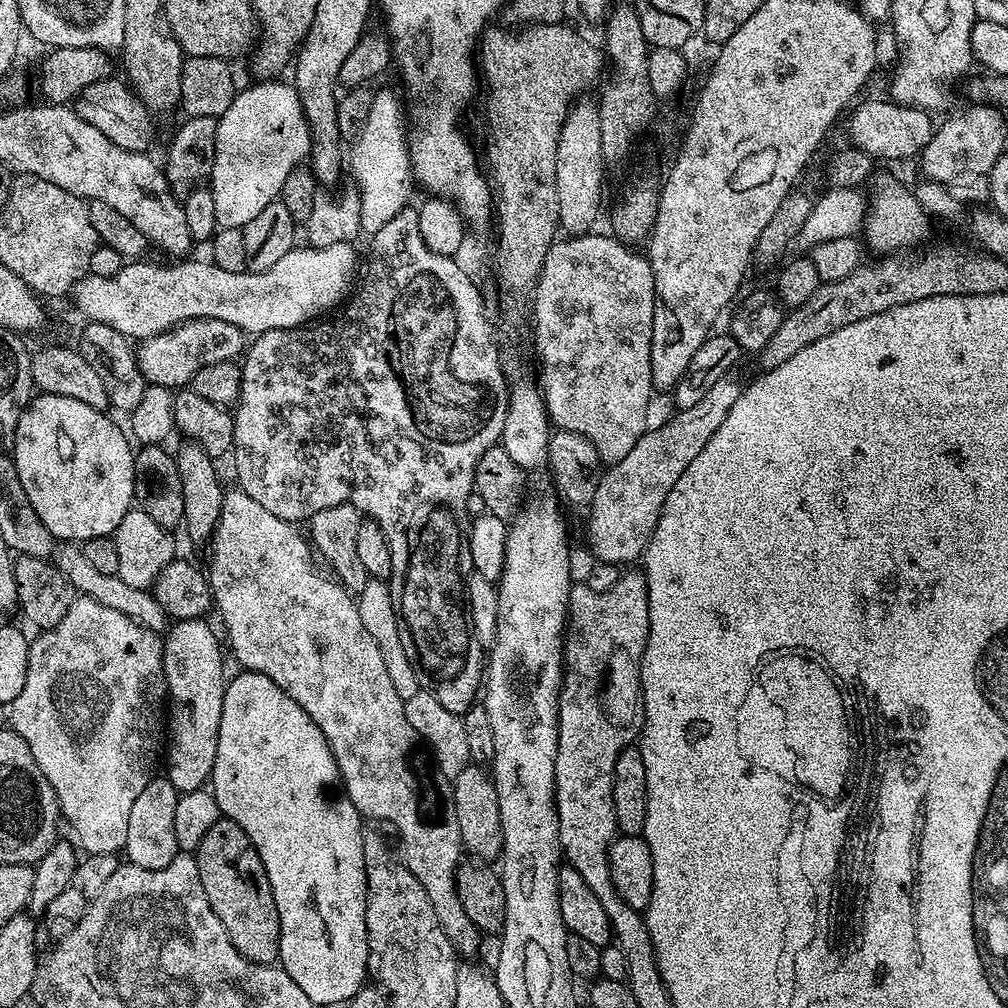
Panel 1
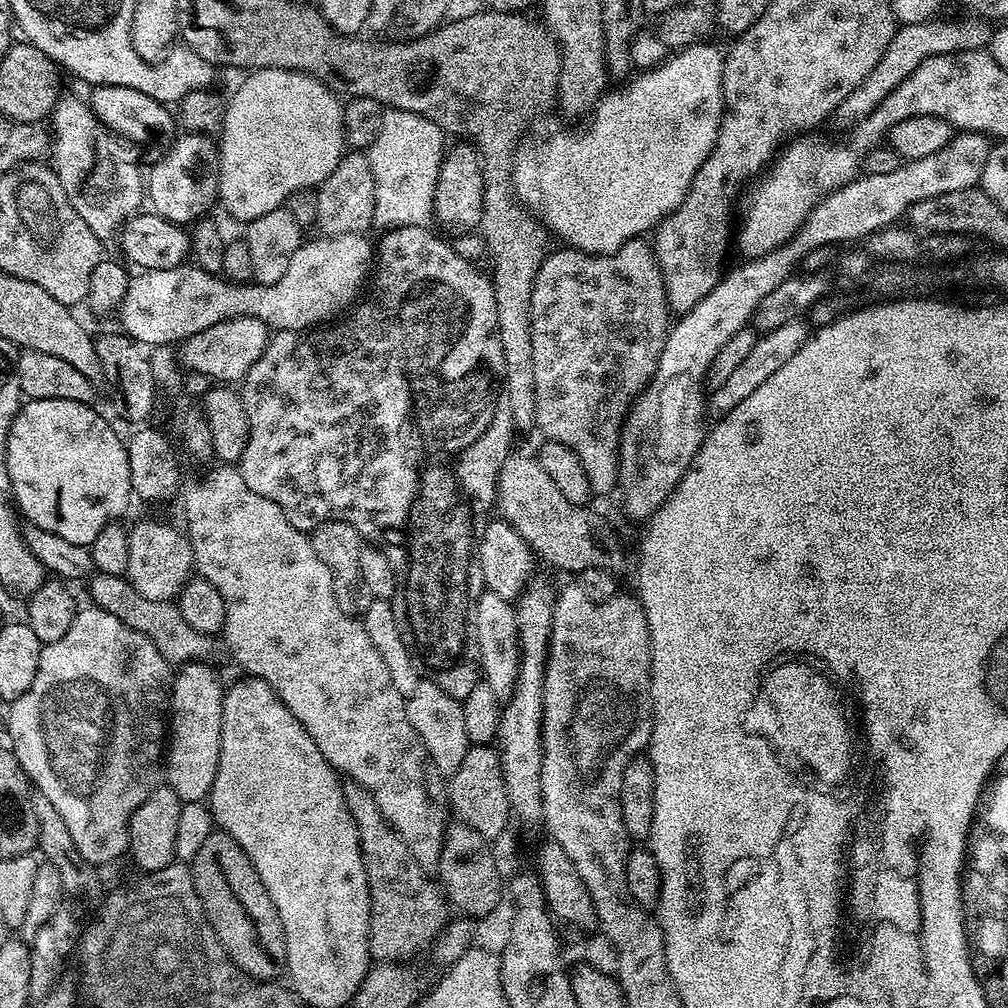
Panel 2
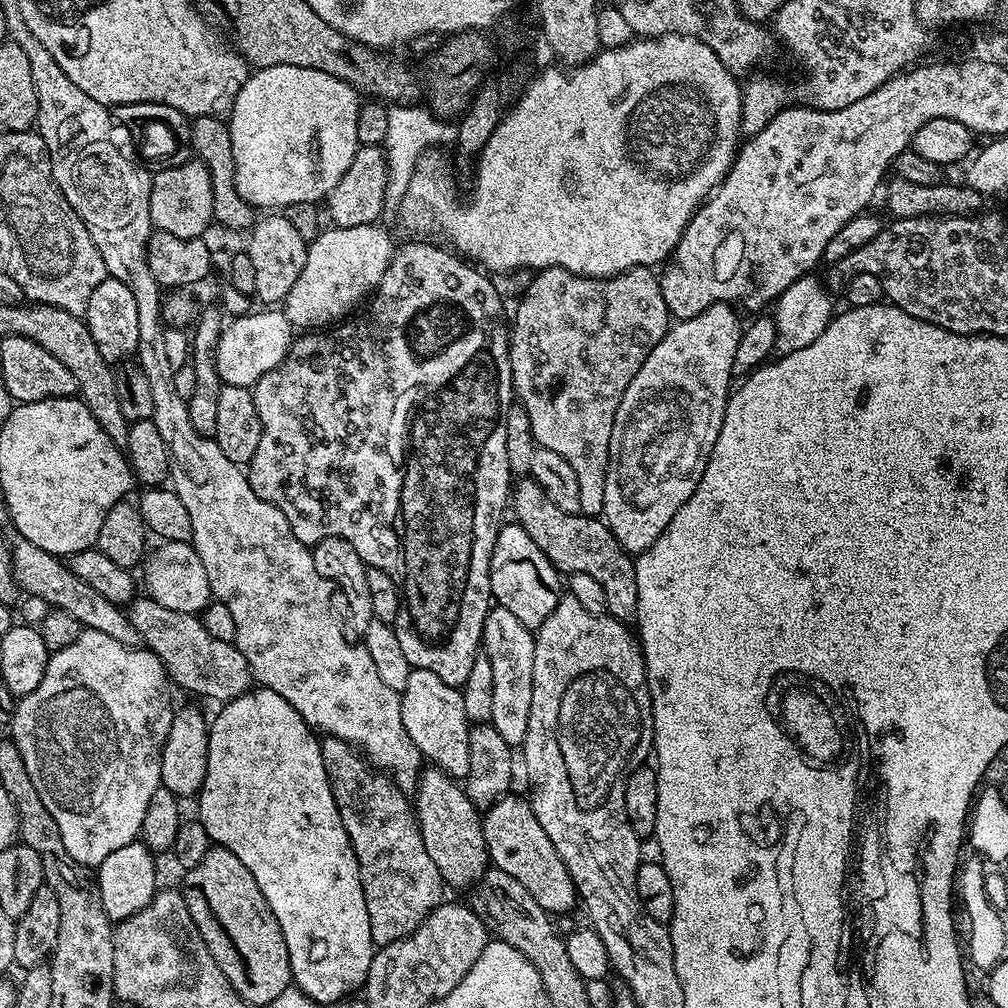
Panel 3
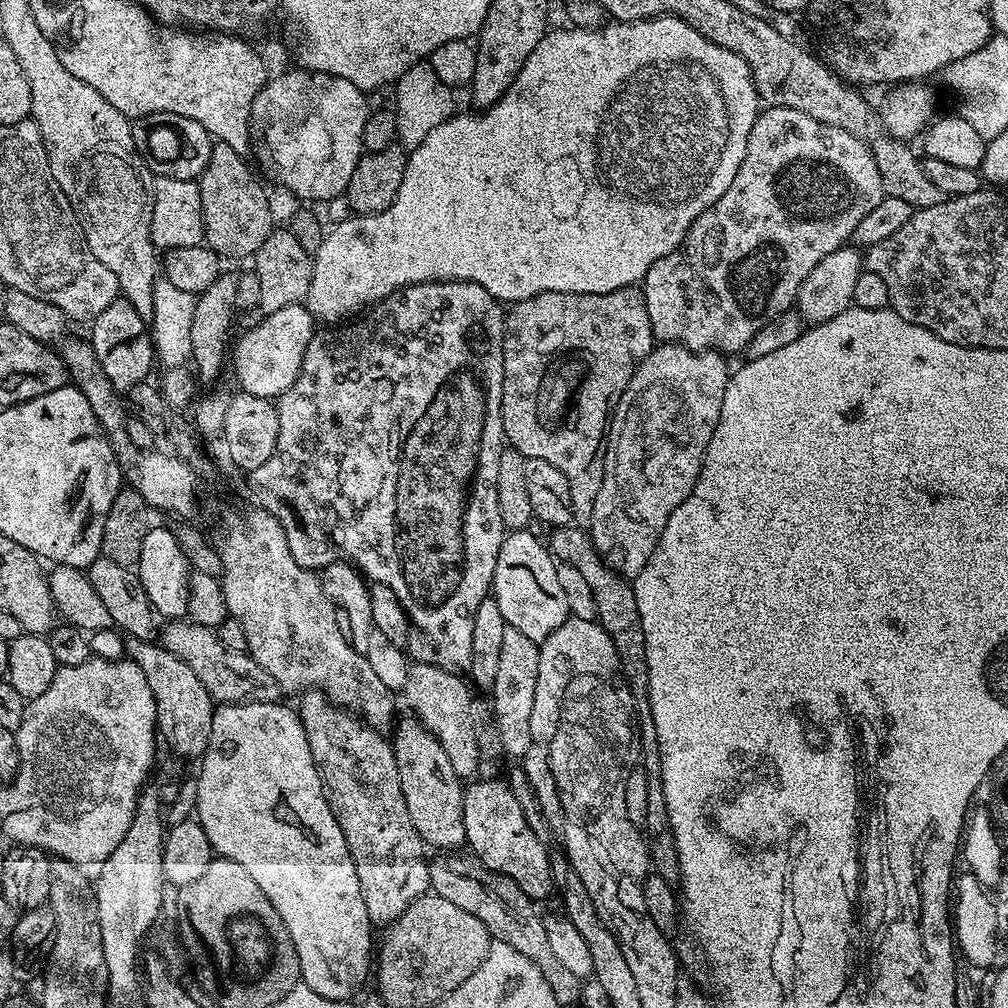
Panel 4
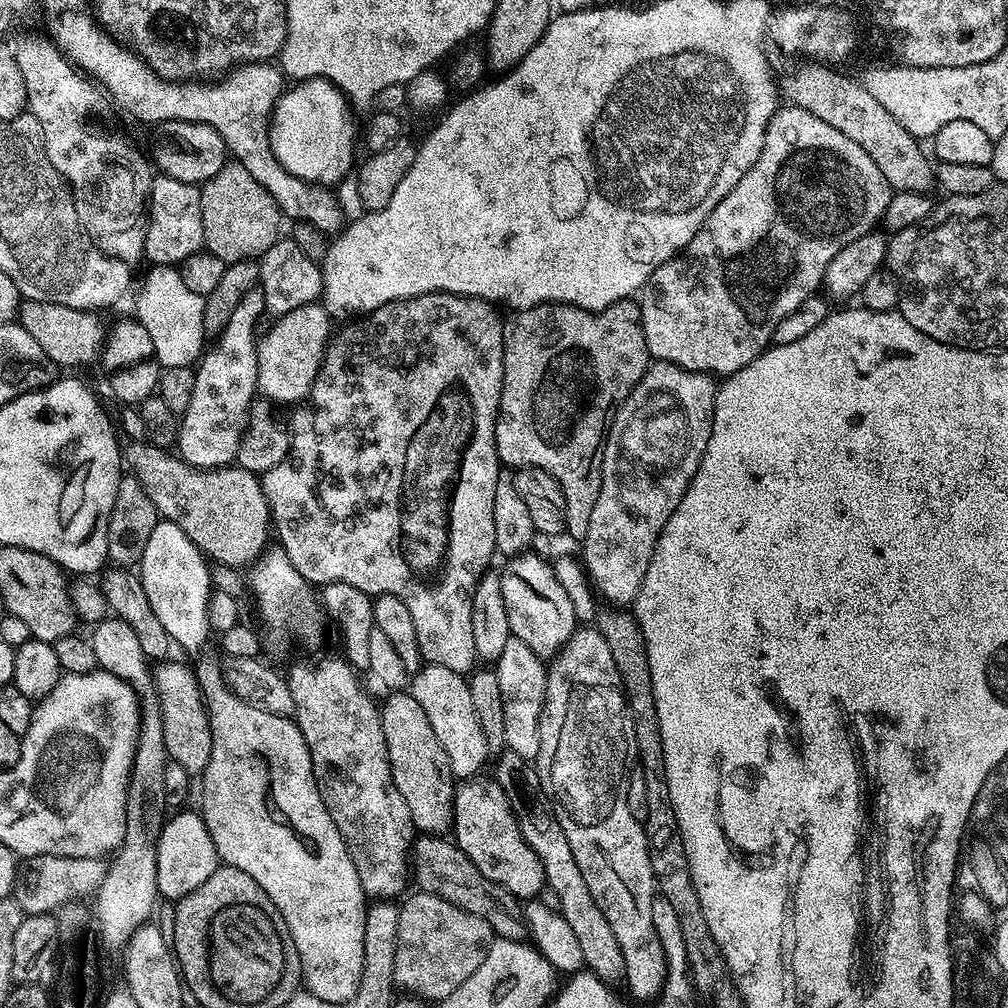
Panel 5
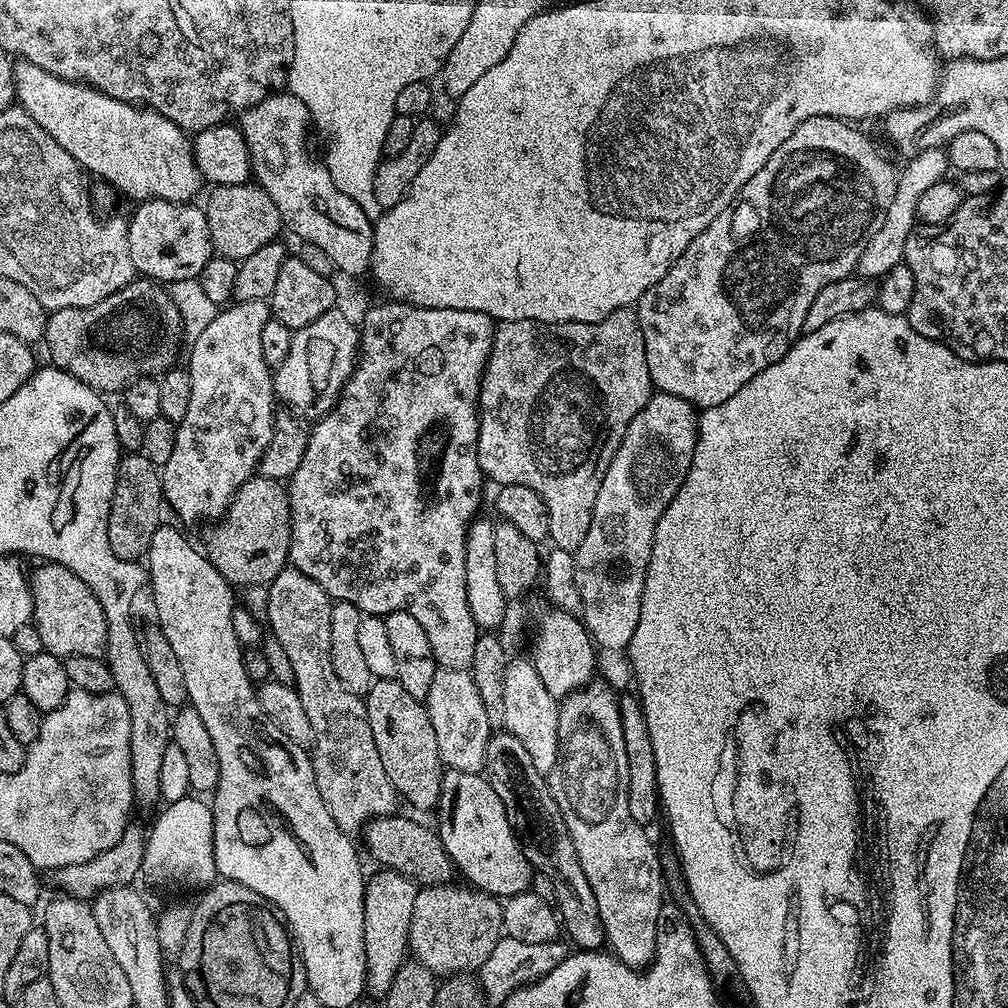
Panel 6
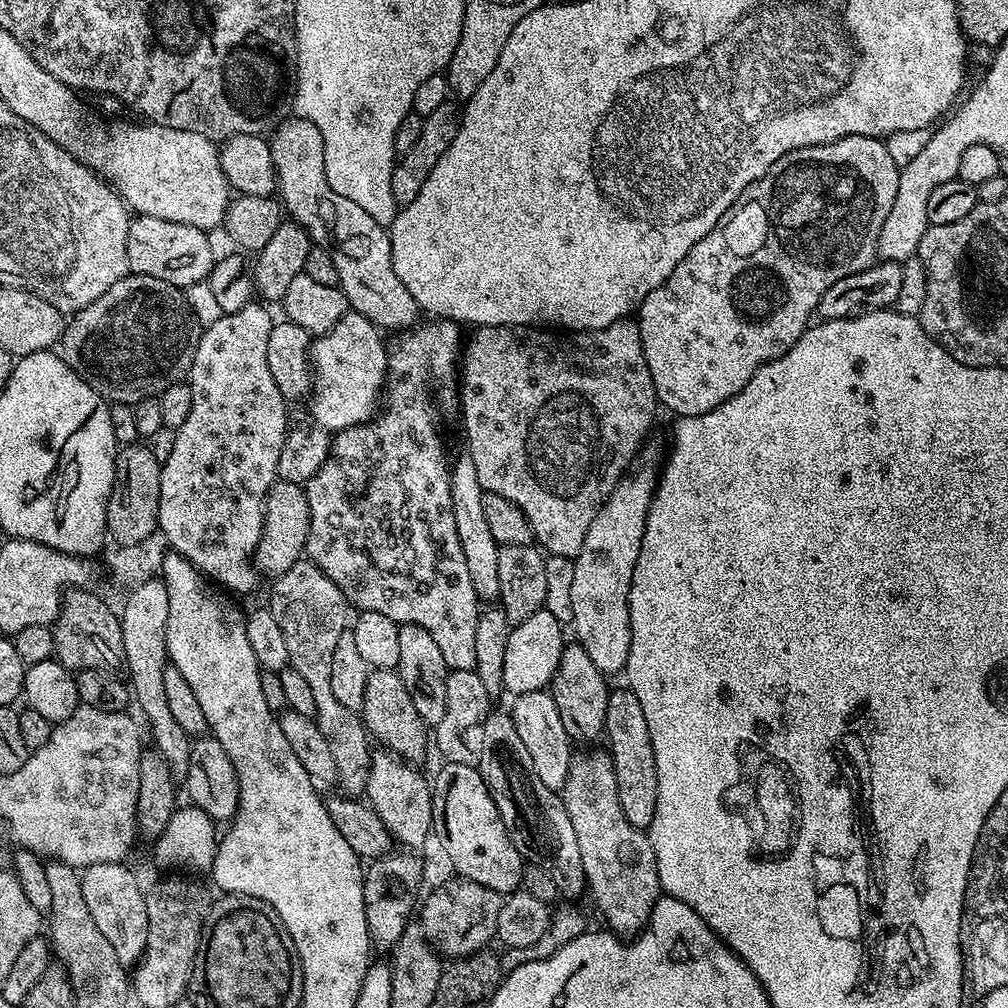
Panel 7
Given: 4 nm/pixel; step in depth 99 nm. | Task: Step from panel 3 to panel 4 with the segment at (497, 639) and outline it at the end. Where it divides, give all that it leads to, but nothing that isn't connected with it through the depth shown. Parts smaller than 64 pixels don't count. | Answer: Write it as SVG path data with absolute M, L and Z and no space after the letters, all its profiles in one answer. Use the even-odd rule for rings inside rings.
M510 627L502 634L498 675L494 677L490 699L502 734L502 746L509 757L523 758L530 750L530 714L534 711L534 688L538 686L539 653L537 641L526 638L526 634Z

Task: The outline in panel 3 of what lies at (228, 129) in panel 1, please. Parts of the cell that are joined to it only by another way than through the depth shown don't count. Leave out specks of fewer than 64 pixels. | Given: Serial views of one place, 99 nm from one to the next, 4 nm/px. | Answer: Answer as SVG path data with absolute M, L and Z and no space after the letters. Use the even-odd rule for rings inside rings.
M270 66L257 68L249 75L248 80L238 90L238 98L234 102L226 123L230 130L230 142L234 142L234 186L238 186L238 194L246 198L246 202L257 210L283 210L294 202L310 202L316 204L323 201L338 186L342 174L350 170L350 162L354 162L356 149L361 147L358 142L358 110L362 103L361 93L350 87L342 78L334 78L334 74L326 74L322 70L314 70L306 66Z

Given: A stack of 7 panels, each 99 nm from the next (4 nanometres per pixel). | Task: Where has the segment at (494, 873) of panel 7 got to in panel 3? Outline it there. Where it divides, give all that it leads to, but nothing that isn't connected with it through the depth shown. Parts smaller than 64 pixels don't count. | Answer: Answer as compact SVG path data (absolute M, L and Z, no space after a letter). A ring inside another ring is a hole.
M515 794L502 797L483 813L482 819L488 859L495 867L510 874L510 878L518 878L518 882L530 890L534 902L550 914L568 914L572 907L577 907L576 884L570 878L570 870L566 870L566 862L562 862L558 850L554 850L554 842L546 838L542 822L538 822L525 797L524 800Z

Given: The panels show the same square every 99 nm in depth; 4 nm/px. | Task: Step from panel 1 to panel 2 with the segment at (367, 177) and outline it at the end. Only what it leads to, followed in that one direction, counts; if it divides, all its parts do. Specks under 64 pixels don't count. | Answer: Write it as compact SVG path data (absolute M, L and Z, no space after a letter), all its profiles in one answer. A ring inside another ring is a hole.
M388 108L382 118L382 130L378 138L366 150L370 170L374 174L373 225L380 230L418 226L433 223L432 203L434 186L438 182L438 170L446 151L445 132L434 122L406 110Z

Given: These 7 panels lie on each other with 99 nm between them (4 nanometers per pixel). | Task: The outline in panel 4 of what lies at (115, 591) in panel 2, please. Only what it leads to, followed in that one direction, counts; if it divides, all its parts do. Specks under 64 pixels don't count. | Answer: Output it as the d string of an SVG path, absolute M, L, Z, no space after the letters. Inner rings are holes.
M172 618L165 624L168 625L162 628L164 648L182 658L182 662L198 674L214 701L220 704L275 704L281 699L282 693L274 676L263 670L247 651L226 648L213 629L194 624L188 618Z

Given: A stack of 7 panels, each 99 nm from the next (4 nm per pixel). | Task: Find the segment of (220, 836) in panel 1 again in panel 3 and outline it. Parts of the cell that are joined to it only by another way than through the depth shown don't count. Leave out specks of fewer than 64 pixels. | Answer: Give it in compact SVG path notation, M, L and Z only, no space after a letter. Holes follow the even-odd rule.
M209 847L198 866L183 873L184 901L198 926L198 934L206 942L218 970L226 974L230 986L250 1006L271 1006L274 998L293 983L290 970L290 954L286 950L286 938L282 938L282 926L274 918L274 910L266 902L254 874L234 858L230 850Z

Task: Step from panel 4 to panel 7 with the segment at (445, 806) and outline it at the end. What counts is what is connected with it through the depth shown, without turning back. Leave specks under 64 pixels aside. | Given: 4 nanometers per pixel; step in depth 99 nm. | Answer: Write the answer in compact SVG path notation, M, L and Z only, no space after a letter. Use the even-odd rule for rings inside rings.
M378 668L369 671L366 678L366 698L362 713L364 727L368 729L373 741L381 740L389 752L409 761L420 762L424 751L430 748L430 728L418 714L410 690L402 682L399 671L391 668Z

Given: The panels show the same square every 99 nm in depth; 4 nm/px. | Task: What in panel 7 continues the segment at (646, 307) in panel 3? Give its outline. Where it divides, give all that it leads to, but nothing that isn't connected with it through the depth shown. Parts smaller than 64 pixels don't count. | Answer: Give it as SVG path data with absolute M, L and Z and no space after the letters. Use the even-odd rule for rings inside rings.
M625 318L605 328L582 332L579 330L545 330L540 326L513 326L511 324L489 324L477 327L472 337L467 337L462 348L462 367L458 372L458 405L464 415L464 436L468 439L466 454L474 462L474 470L478 470L478 482L485 492L502 494L514 506L518 506L532 527L535 543L545 553L554 556L576 557L582 550L582 542L586 538L586 530L590 530L590 522L602 510L602 506L610 498L617 484L624 479L633 467L642 445L649 439L648 431L652 428L652 419L656 416L658 401L654 382L650 378L650 370L646 366L646 354L642 350L639 323Z

